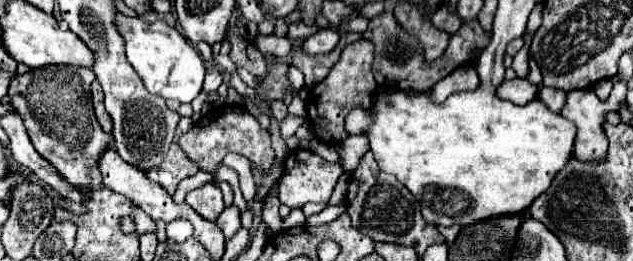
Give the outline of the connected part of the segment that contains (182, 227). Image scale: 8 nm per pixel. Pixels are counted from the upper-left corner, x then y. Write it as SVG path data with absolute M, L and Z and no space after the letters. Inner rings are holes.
M175 219L167 223L167 237L177 243L185 241L187 237L191 237L191 223L187 219Z

